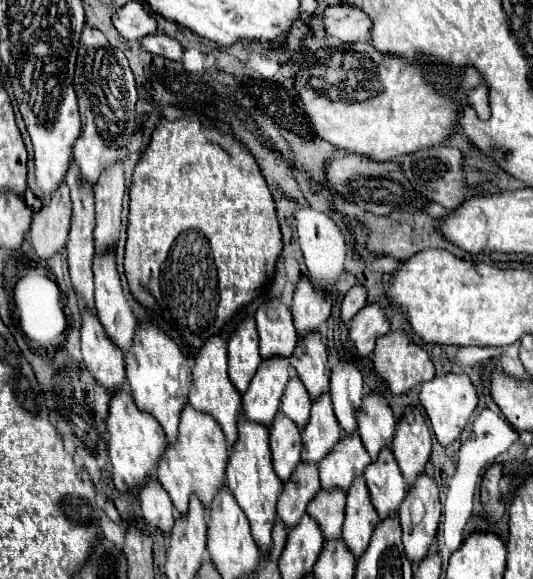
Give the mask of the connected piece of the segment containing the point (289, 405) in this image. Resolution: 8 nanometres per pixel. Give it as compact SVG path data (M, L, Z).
M292 377L288 381L288 391L284 391L284 399L282 399L282 413L302 431L308 425L310 419L310 397L306 387L302 385L302 381L298 377Z

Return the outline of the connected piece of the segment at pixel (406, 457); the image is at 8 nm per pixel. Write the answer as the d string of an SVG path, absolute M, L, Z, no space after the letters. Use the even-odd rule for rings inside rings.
M406 409L398 421L392 453L408 485L414 485L426 473L432 453L432 437L420 409Z

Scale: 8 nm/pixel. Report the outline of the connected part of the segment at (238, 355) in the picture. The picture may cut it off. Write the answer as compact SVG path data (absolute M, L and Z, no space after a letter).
M246 319L244 323L240 323L238 331L228 343L228 375L240 395L248 391L260 363L262 359L258 355L256 325L254 319Z

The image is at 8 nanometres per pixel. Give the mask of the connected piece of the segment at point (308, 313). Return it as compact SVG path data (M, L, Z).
M300 277L292 301L292 317L298 337L304 339L304 335L318 331L328 321L330 307L330 295L312 287L312 283L306 277Z

